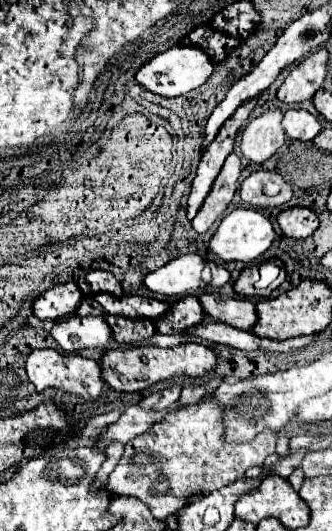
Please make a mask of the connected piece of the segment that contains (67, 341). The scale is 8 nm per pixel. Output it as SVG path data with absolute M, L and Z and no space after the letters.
M67 317L53 325L51 335L67 353L87 347L107 347L111 343L111 329L101 317Z

